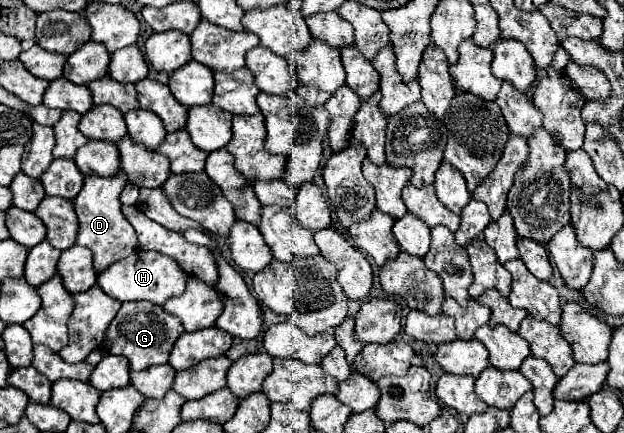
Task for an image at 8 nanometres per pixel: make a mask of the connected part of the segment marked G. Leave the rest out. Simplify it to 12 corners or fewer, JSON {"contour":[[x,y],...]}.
{"contour":[[149,301],[123,303],[103,347],[131,371],[163,365],[183,325]]}

